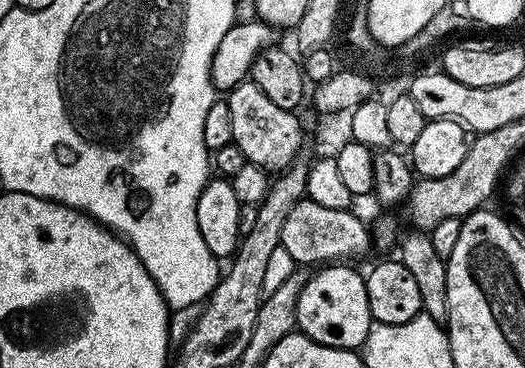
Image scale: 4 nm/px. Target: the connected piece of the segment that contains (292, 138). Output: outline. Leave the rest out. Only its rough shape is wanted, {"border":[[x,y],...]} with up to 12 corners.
{"border":[[252,79],[228,90],[233,144],[246,162],[286,169],[302,118]]}

